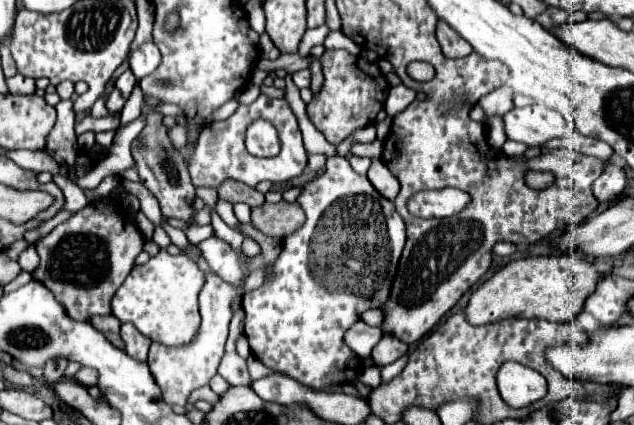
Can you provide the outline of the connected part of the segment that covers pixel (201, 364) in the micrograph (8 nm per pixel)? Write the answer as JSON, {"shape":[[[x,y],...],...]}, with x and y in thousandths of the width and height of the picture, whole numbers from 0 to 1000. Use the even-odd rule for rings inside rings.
{"shape":[[[379,591],[379,633],[385,642],[385,656],[379,671],[363,671],[353,666],[347,652],[341,647],[322,647],[325,652],[325,671],[315,685],[315,741],[319,741],[319,760],[315,774],[309,784],[309,793],[297,807],[297,812],[284,812],[284,816],[262,816],[256,807],[240,807],[237,831],[233,831],[233,864],[256,920],[256,934],[265,953],[293,953],[297,934],[306,915],[322,911],[331,901],[331,892],[341,882],[347,845],[353,835],[353,812],[360,798],[360,765],[363,765],[363,718],[369,708],[369,699],[385,694],[385,666],[391,652],[391,605]]]}

